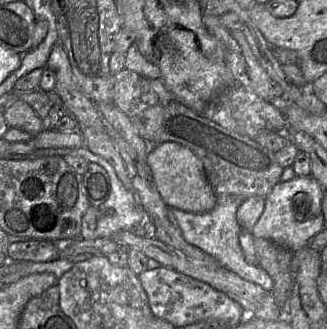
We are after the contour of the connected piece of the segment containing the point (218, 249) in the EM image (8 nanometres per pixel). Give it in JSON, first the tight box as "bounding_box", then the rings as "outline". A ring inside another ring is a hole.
{"bounding_box":[170,195,274,292],"outline":[[[218,195],[215,206],[208,212],[191,213],[177,208],[170,208],[170,211],[189,244],[198,247],[239,277],[271,292],[274,286],[273,278],[261,267],[248,263],[239,245],[238,235],[242,229],[237,222],[236,211],[241,201],[240,197],[234,195]]]}

